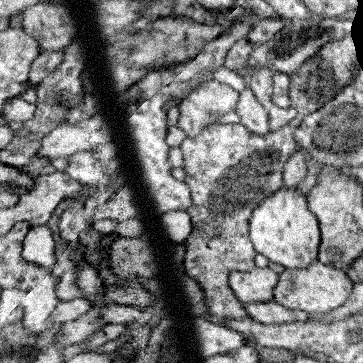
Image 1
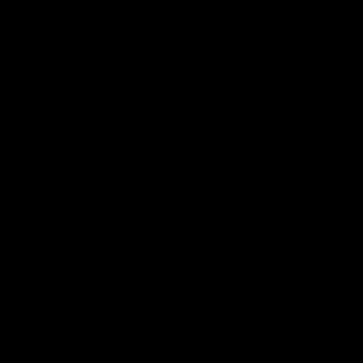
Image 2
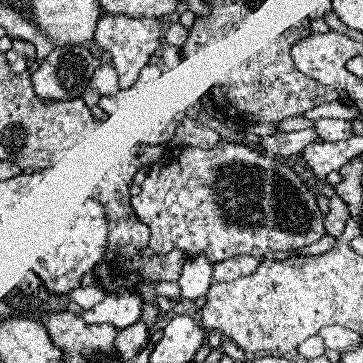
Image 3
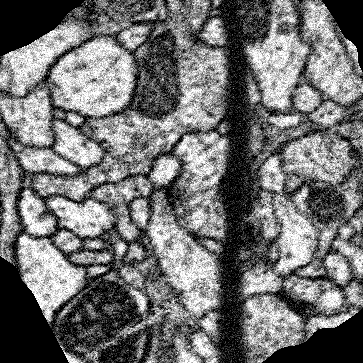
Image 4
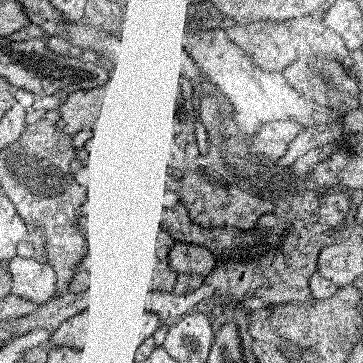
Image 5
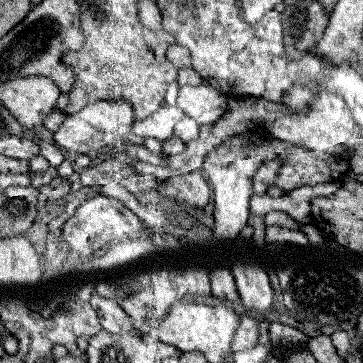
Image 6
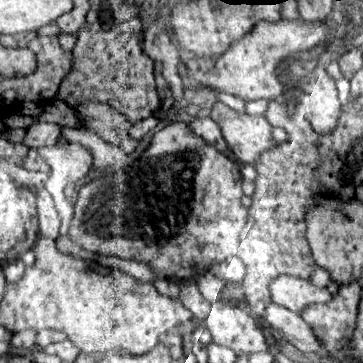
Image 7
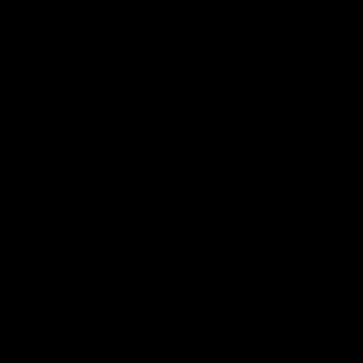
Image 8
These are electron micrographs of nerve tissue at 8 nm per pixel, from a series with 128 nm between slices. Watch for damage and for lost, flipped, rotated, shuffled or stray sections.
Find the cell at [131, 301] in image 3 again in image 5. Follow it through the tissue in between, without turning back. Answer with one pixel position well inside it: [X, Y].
[33, 281]

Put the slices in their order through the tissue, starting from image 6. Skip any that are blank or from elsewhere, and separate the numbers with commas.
6, 3, 7, 4, 1, 5

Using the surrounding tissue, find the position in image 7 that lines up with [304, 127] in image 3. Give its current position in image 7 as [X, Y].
[85, 127]

